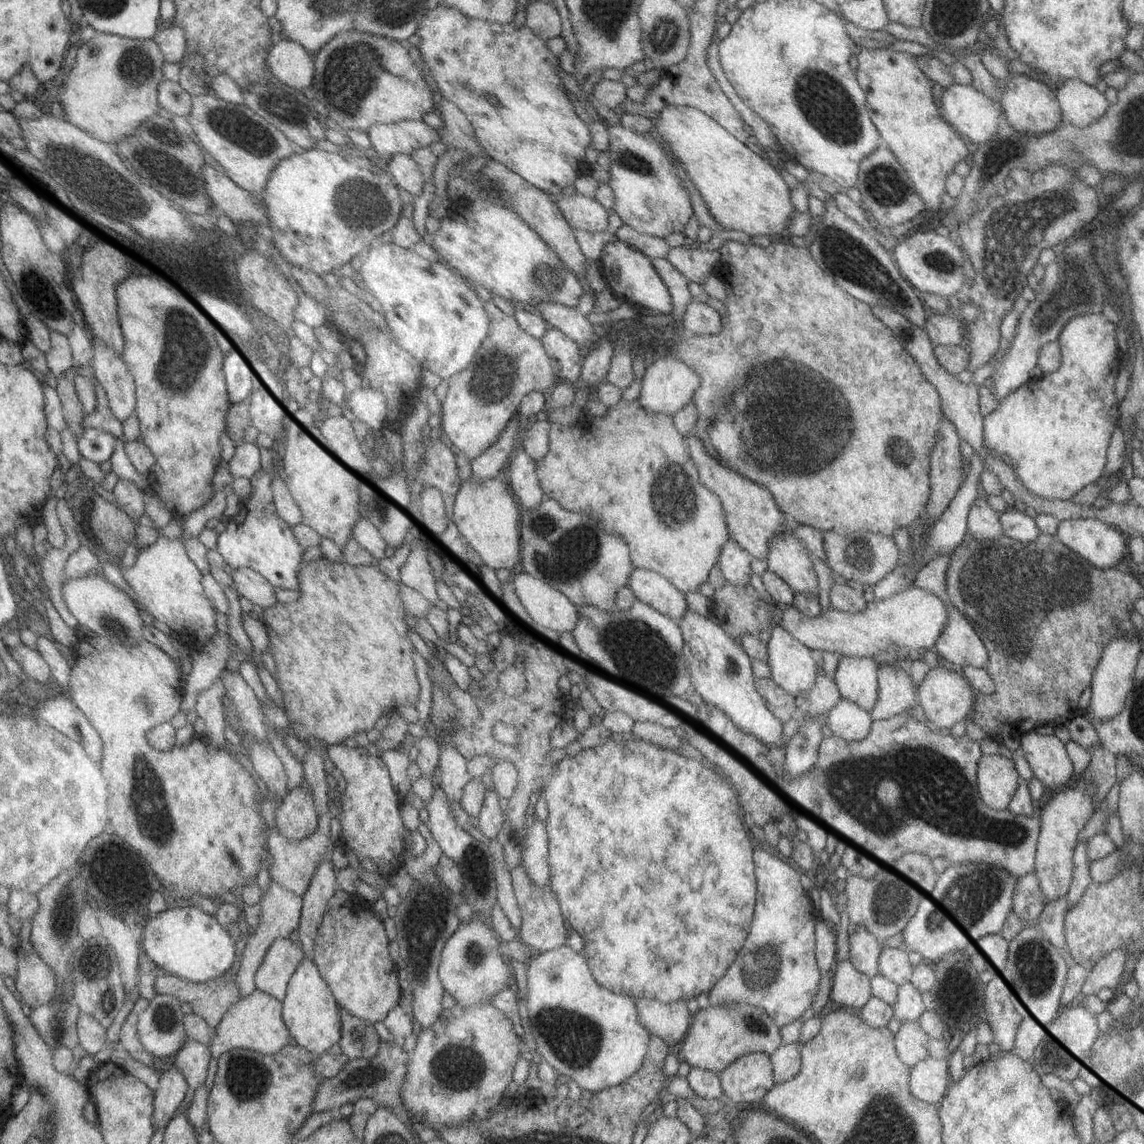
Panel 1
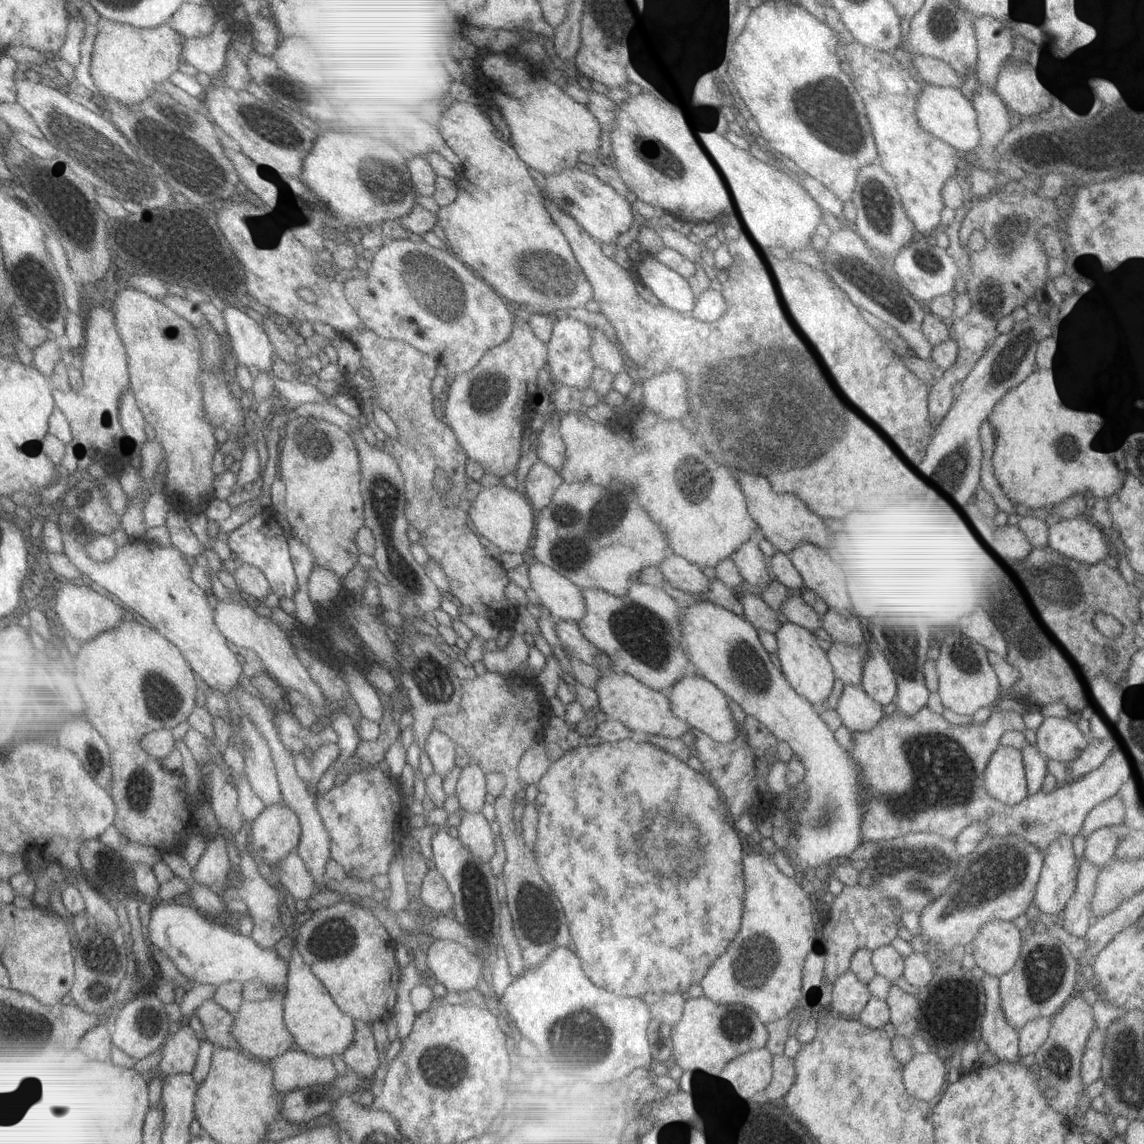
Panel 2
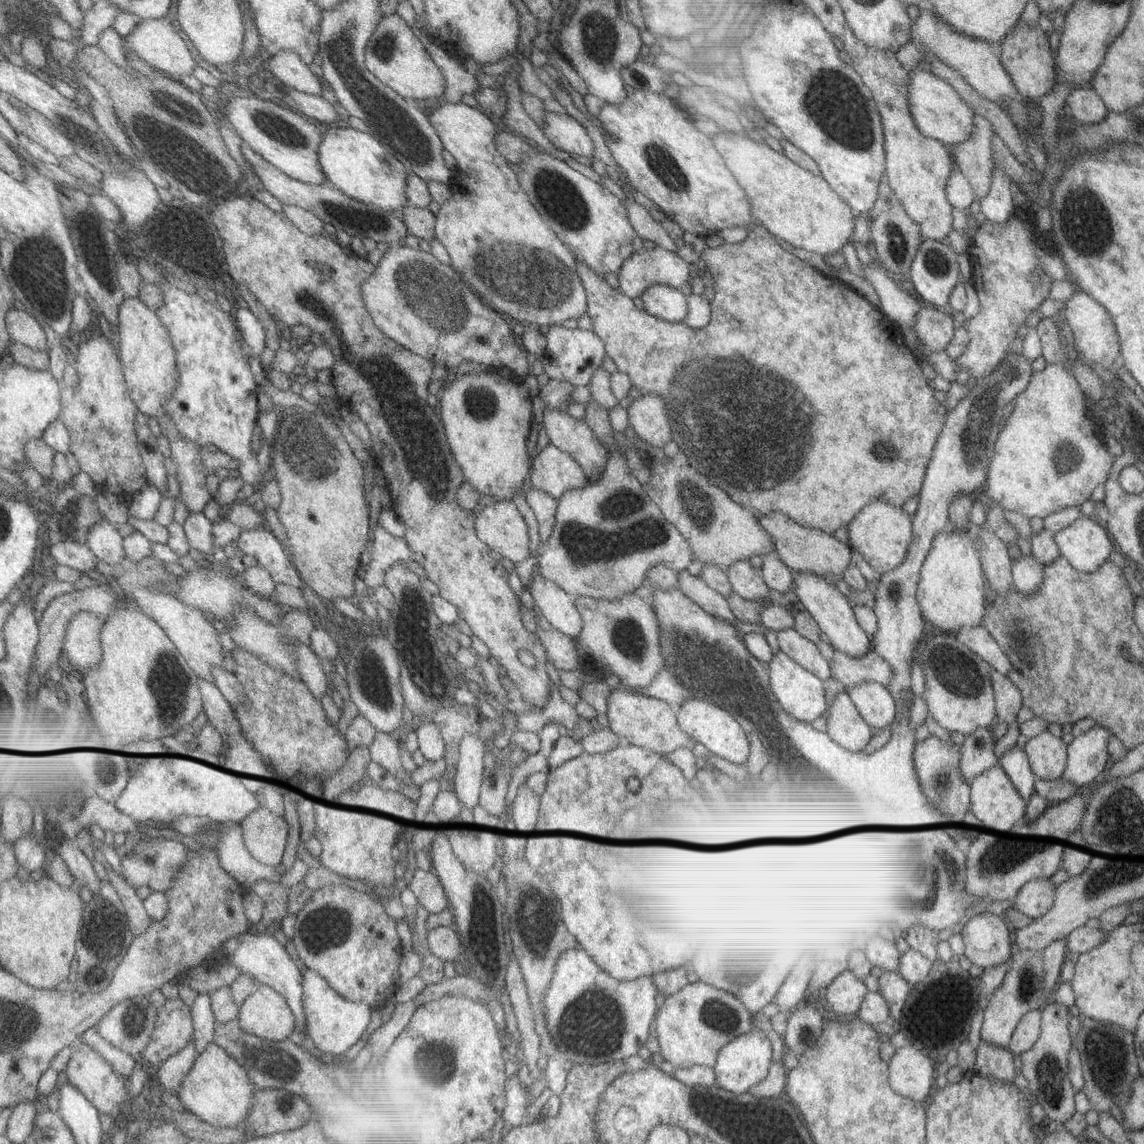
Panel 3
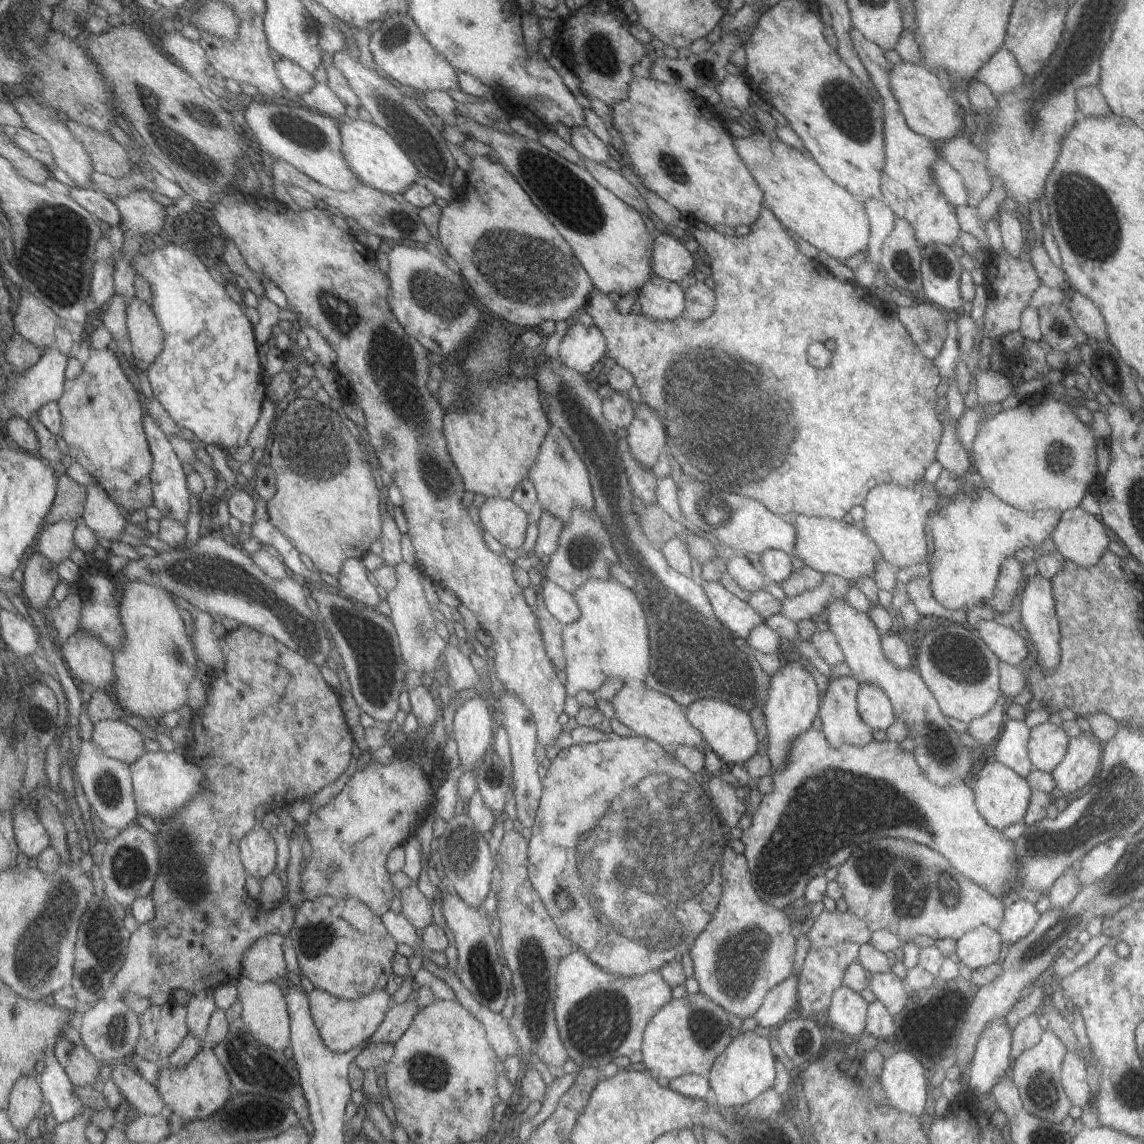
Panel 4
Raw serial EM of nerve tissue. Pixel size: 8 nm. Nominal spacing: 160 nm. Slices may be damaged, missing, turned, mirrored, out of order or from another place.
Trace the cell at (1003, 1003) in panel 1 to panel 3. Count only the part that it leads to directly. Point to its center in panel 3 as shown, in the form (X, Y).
(992, 1061)

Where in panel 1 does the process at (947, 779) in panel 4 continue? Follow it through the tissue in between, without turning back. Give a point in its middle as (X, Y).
(787, 556)

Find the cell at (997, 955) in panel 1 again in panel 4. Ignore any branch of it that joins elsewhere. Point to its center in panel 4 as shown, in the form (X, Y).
(978, 949)

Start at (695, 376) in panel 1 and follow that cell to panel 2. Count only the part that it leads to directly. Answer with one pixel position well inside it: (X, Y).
(666, 393)

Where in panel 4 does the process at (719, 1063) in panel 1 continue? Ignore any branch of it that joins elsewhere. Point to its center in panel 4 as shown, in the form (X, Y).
(684, 1038)

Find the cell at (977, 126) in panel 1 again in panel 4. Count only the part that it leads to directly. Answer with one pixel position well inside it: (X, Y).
(926, 104)

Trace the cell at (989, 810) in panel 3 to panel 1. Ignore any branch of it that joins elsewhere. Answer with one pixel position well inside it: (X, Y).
(997, 782)

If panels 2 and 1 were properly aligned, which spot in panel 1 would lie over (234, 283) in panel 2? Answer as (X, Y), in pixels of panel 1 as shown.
(225, 292)

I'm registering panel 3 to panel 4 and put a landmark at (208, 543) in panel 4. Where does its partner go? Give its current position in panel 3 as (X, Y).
(207, 550)

